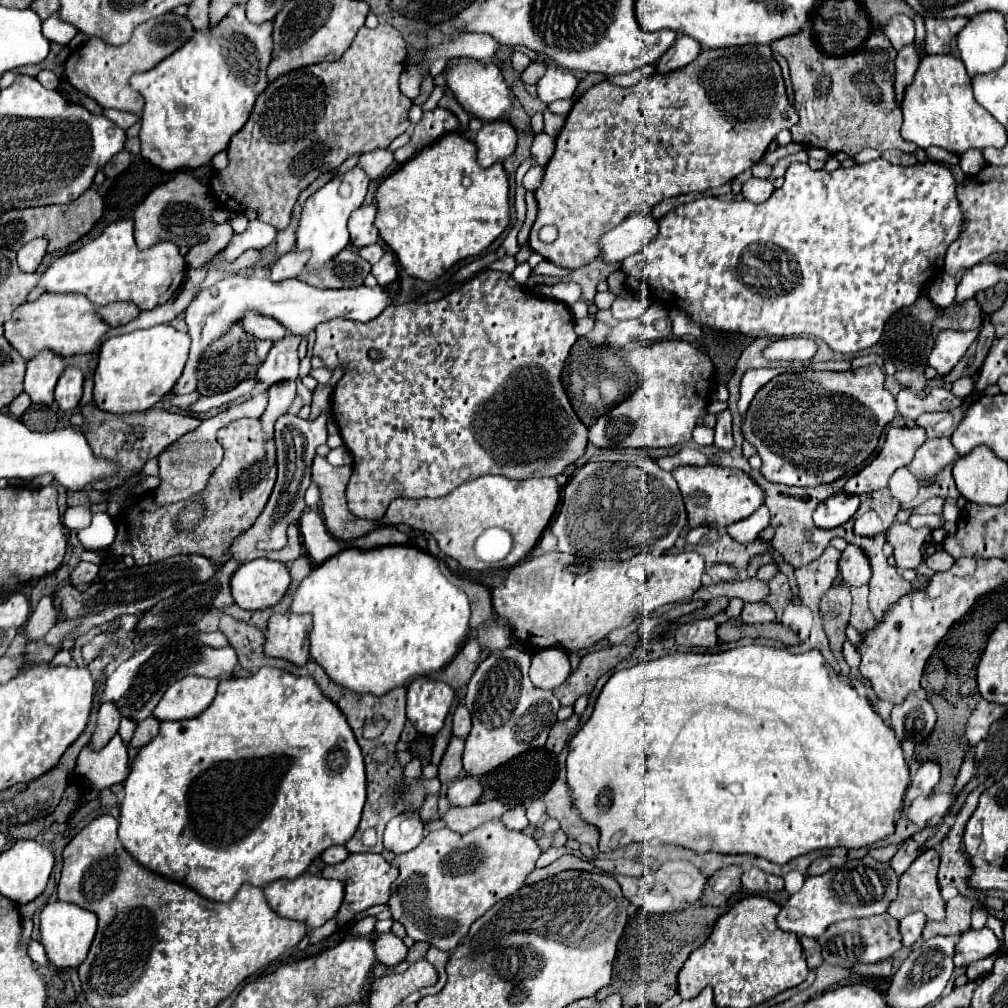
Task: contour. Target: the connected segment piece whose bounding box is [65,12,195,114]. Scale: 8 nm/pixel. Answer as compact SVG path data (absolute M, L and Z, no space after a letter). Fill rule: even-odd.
M167 12L137 26L131 34L131 40L121 46L109 46L107 42L101 42L101 38L89 38L89 42L83 48L77 48L69 54L65 62L65 78L75 90L93 98L103 108L139 114L143 110L143 98L135 90L129 90L129 78L137 72L145 72L157 66L163 58L167 58L179 46L183 46L185 40L193 36L193 32L195 30L185 16Z

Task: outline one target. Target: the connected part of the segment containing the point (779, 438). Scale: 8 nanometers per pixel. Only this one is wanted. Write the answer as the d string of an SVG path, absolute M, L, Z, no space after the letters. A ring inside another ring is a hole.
M863 366L863 368L847 370L847 372L811 372L811 370L805 370L805 372L785 372L785 374L777 376L777 378L773 378L771 382L767 382L757 392L753 402L749 404L749 410L747 410L747 414L743 418L743 426L741 426L745 440L757 448L757 454L763 460L761 474L769 482L777 482L777 484L787 484L787 486L819 486L819 484L825 484L825 482L833 482L833 480L849 474L851 470L859 468L875 452L883 428L895 418L895 412L897 412L895 410L895 398L887 390L885 380L887 380L887 374L885 374L883 368L879 368L879 366Z

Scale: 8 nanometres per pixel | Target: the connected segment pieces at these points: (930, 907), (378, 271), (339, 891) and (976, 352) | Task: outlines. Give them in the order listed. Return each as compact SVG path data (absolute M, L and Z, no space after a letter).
M925 850L899 878L897 900L889 906L889 914L897 920L911 912L923 912L929 920L945 918L945 902L937 884L939 850Z
M385 252L383 258L373 266L373 276L377 278L379 286L387 286L397 278L397 264L395 264L395 254L393 252Z
M301 874L297 880L275 880L263 888L263 894L269 906L285 918L305 922L309 928L323 926L327 920L335 918L341 900L343 900L343 884L339 880L327 880L321 876Z
M983 320L983 330L979 332L979 338L971 344L965 358L961 358L961 362L945 376L945 382L953 382L961 376L973 376L981 368L985 354L989 352L993 340L995 340L995 330L987 320Z

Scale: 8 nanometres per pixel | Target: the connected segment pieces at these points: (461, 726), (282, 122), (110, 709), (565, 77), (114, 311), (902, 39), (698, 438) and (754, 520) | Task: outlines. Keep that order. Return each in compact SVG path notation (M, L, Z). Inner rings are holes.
M459 704L453 714L453 736L467 738L469 730L471 730L471 716L469 716L467 708L463 704Z
M379 24L377 28L369 30L367 26L363 26L357 36L353 38L353 44L349 46L349 50L341 56L341 60L337 62L325 62L325 64L313 64L313 66L307 66L307 68L299 68L299 70L293 70L281 78L277 78L275 82L271 82L267 86L267 90L257 98L255 106L253 106L253 112L247 120L247 124L231 138L229 142L229 148L227 148L227 154L229 154L229 166L221 172L217 172L211 180L211 194L213 198L217 198L217 206L219 208L225 208L225 210L231 210L231 212L243 212L243 210L255 210L257 212L257 218L261 222L267 222L271 224L275 230L285 230L289 226L289 220L291 220L291 212L293 212L293 206L299 198L299 194L321 174L325 172L331 172L335 168L339 168L349 156L353 156L355 152L369 152L369 150L377 150L377 148L389 148L389 144L393 142L393 138L397 138L399 134L403 134L411 122L407 120L407 112L411 108L411 100L407 96L403 96L399 92L399 74L403 72L403 60L405 60L405 40L403 36L399 34L399 30L395 30L391 24Z
M113 702L103 704L97 714L97 730L91 736L89 746L93 746L93 748L105 746L109 742L109 738L113 738L117 734L119 720L121 720L121 714L117 714L117 706L113 706Z
M549 66L545 76L537 82L537 96L541 102L551 104L561 98L571 98L577 88L577 78L559 66Z
M113 302L107 306L99 306L97 314L109 326L123 326L139 314L139 308L133 302Z
M905 14L891 16L887 26L883 26L883 32L891 40L895 50L901 50L905 44L911 44L915 40L913 20L909 16L905 16Z
M697 424L695 430L693 430L693 440L699 446L711 446L713 444L713 434L715 434L713 428L707 428L705 424Z
M763 504L757 514L751 514L749 518L743 518L741 522L733 522L733 526L727 526L727 534L741 542L741 544L747 544L747 542L753 542L757 538L757 534L769 526L769 508Z

